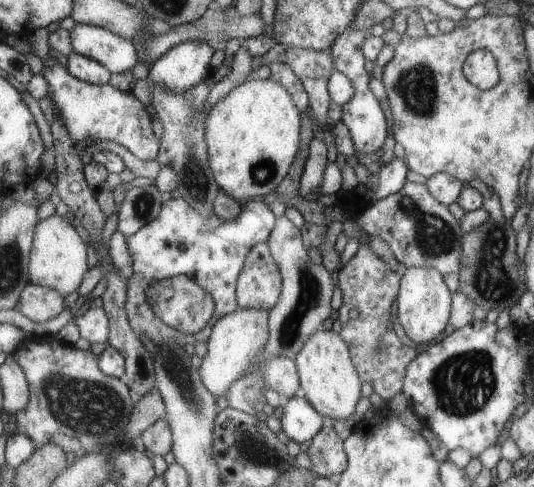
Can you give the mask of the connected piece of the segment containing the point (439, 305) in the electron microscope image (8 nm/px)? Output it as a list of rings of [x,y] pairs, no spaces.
[[[407,267],[401,279],[396,315],[408,338],[415,344],[434,341],[434,337],[446,327],[450,305],[450,291],[446,289],[438,269],[427,267]]]

